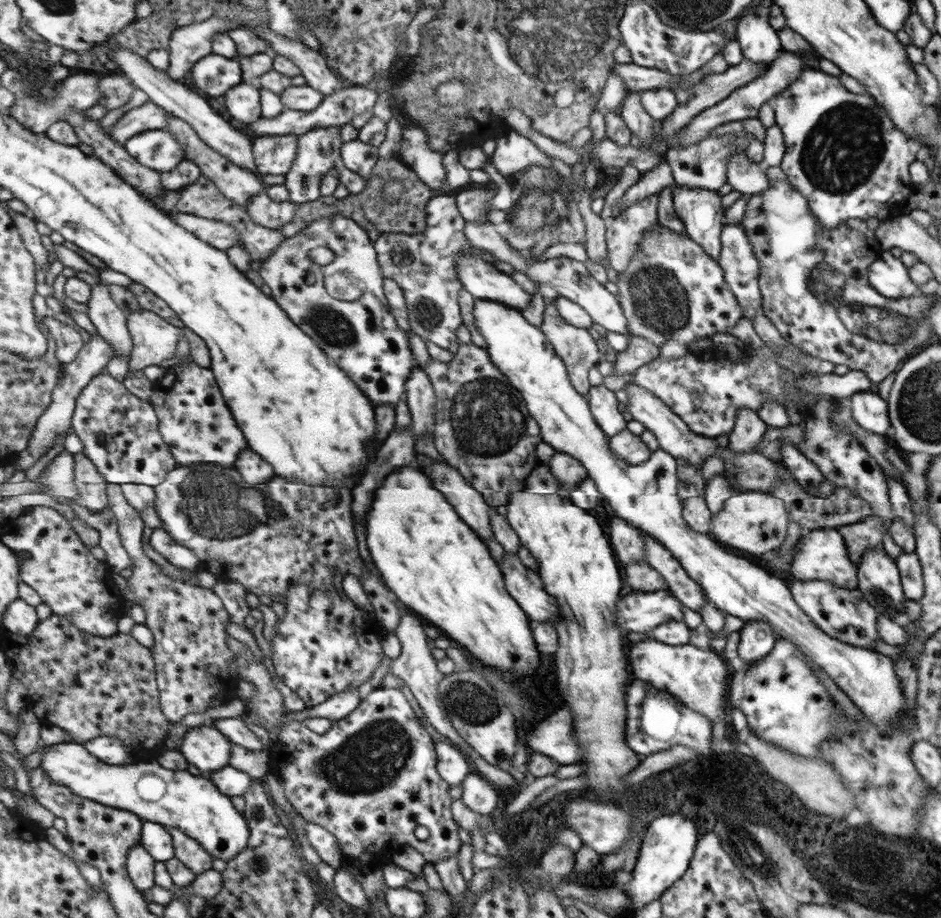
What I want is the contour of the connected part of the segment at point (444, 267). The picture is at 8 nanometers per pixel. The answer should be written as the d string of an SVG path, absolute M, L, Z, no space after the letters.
M454 193L435 196L428 204L428 227L420 234L381 233L374 241L385 278L397 281L408 301L410 331L426 342L434 342L453 354L460 350L456 330L462 324L458 294L464 287L458 276L458 260L462 256L482 256L495 266L499 258L472 247L465 235L465 220L456 204Z

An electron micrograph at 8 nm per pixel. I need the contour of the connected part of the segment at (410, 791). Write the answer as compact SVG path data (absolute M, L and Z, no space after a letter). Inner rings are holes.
M239 653L237 662L241 679L248 680L258 689L254 697L242 698L246 711L266 720L266 729L270 732L274 732L276 726L280 726L282 720L288 718L279 732L278 755L272 762L271 770L284 780L289 799L304 818L336 834L345 862L350 859L350 862L356 862L360 866L374 865L379 862L380 852L392 846L392 842L416 848L430 863L459 852L463 843L458 840L458 826L450 814L450 785L441 773L436 772L436 744L400 689L374 689L350 716L333 722L327 733L318 734L310 730L303 721L290 719L291 711L286 708L286 700L264 661L258 660L254 653ZM281 754L288 760L286 766L284 762L280 763ZM417 826L428 828L430 836L426 840L419 840L414 835Z

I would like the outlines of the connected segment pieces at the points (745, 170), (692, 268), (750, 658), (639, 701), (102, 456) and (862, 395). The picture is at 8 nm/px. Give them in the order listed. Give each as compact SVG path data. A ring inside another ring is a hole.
M738 152L730 158L728 182L734 191L741 192L743 196L762 194L772 186L772 181L761 164Z
M660 222L642 238L640 252L626 271L618 273L616 284L619 291L618 302L628 319L630 335L654 341L658 347L663 346L666 340L677 340L688 345L692 341L729 332L729 328L738 324L738 320L745 315L740 301L734 296L733 289L725 279L720 262L714 261L697 241L672 232Z
M752 619L740 629L738 655L743 663L756 663L777 644L776 632L769 621Z
M637 680L630 683L627 692L629 718L627 718L626 742L634 752L643 757L652 753L665 751L674 746L686 746L694 749L695 758L709 757L713 750L709 747L712 741L712 722L706 715L694 711L686 703L680 703L676 697L666 691L656 690L650 683Z
M107 371L86 387L79 399L73 428L86 446L86 455L113 484L158 487L180 467L173 449L165 441L157 408L150 400L130 393L126 384Z
M862 391L854 393L847 401L854 421L860 427L877 435L884 434L890 428L889 408L886 408L886 400L882 400L878 394Z

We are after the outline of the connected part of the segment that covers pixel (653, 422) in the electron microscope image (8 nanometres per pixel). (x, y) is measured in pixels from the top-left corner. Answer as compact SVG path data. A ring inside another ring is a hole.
M627 383L628 397L630 397L630 404L628 404L628 411L630 415L638 422L644 424L646 429L655 434L656 440L659 442L660 449L670 453L674 458L680 458L684 461L690 462L698 469L702 468L705 460L715 456L716 446L718 443L716 439L711 439L695 432L692 432L688 425L677 415L670 410L670 406L666 406L659 398L656 398L652 392L648 392L646 388L640 388L636 384Z

